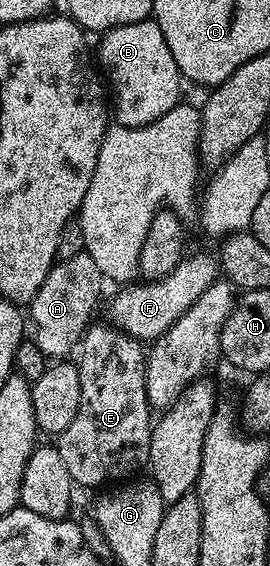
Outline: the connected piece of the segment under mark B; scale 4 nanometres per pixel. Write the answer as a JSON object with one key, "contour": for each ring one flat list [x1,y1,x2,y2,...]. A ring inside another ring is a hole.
{"contour":[[149,18,140,20,138,23,110,28,101,35,99,40,101,40,100,48,96,50,96,54,110,89,111,101,112,98,114,100,112,101,112,116,115,123,127,128,146,126,168,113,181,101,179,86,182,85,182,77,155,19]]}

